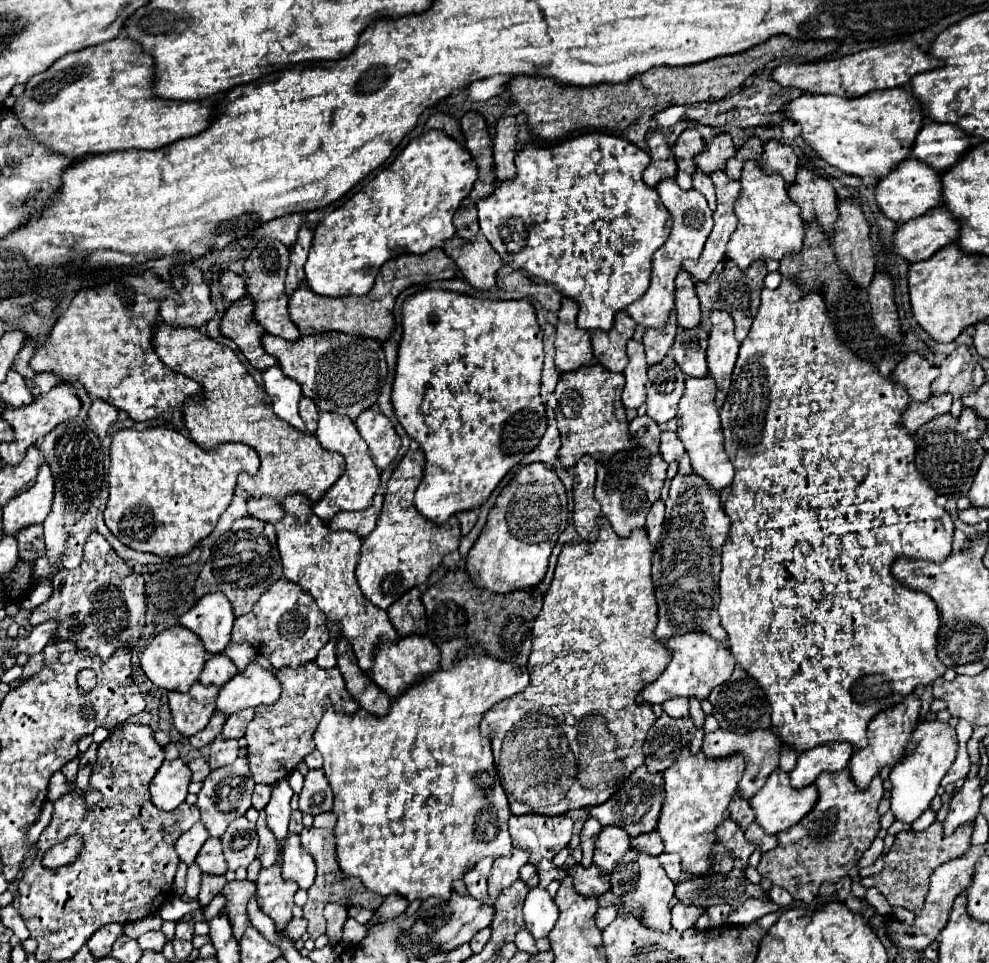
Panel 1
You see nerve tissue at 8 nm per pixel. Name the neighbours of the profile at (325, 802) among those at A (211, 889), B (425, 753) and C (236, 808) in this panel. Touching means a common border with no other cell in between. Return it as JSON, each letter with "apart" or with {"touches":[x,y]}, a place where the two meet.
{"A":"apart","B":{"touches":[330,787]},"C":"apart"}

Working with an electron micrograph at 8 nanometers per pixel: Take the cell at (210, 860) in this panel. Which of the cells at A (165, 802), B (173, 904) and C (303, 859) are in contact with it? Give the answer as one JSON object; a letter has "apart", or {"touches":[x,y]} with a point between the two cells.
{"A":"apart","B":"apart","C":"apart"}

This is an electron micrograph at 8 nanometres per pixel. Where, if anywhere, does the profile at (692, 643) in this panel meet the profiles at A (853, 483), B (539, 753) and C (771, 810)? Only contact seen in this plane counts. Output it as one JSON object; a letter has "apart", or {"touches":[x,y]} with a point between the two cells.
{"A":{"touches":[732,654]},"B":{"touches":[656,678]},"C":"apart"}

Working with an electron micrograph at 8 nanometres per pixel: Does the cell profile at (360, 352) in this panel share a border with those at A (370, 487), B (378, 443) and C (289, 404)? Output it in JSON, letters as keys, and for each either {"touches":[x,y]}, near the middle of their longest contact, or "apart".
{"A":{"touches":[338,413]},"B":{"touches":[361,412]},"C":{"touches":[291,378]}}

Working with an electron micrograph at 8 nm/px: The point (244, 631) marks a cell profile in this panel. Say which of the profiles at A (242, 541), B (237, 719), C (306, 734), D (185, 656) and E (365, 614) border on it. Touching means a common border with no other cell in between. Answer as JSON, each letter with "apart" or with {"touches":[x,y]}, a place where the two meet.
{"A":{"touches":[259,598]},"B":"apart","C":{"touches":[295,667]},"D":"apart","E":{"touches":[315,602]}}

